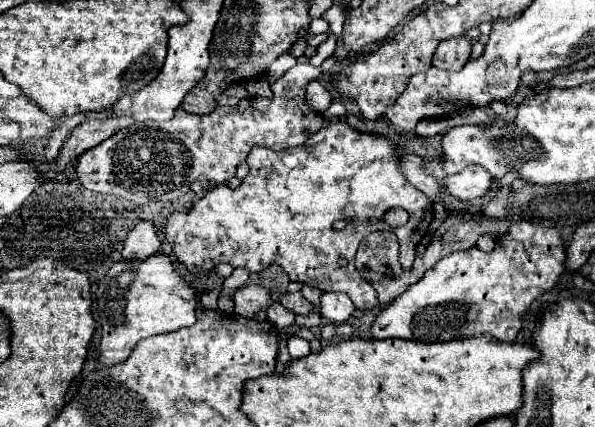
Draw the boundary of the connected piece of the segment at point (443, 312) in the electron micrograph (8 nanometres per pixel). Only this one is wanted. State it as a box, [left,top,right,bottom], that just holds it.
[372,221,566,343]

